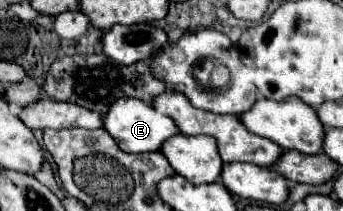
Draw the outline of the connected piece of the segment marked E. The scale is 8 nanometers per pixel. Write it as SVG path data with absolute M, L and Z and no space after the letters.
M121 97L119 101L115 101L115 105L111 105L107 115L103 117L103 129L115 139L119 149L123 149L125 153L159 151L161 143L177 133L177 127L169 117L165 117L163 113L157 113L151 105L131 97Z

